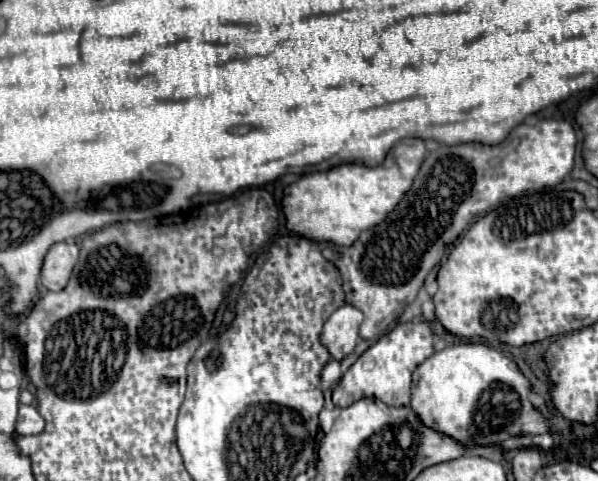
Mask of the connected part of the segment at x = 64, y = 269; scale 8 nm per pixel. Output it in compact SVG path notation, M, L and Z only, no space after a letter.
M73 241L55 243L43 259L43 269L41 269L43 287L47 287L49 291L63 291L69 283L77 257L79 249Z

